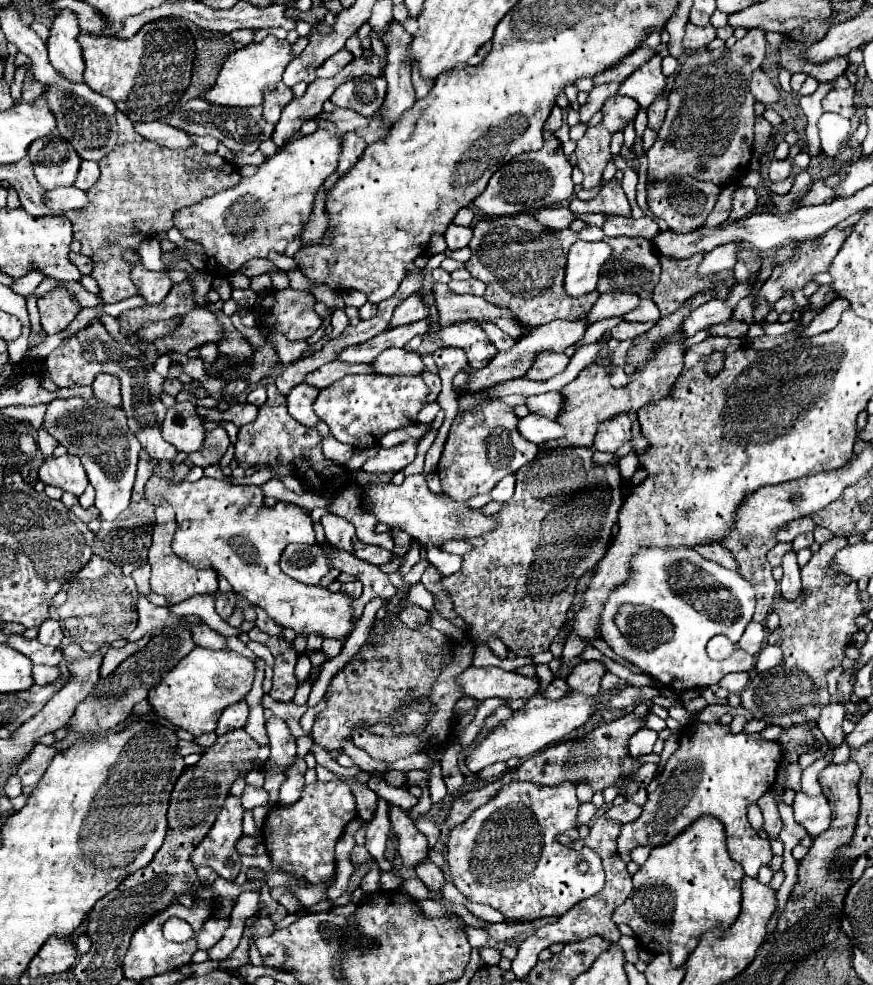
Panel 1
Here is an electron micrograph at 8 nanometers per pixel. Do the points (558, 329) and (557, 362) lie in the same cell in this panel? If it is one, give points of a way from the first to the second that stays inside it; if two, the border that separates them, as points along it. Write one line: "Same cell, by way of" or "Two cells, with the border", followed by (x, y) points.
Two cells, with the border (525, 377), (527, 370), (529, 370), (529, 368), (532, 366), (533, 360), (536, 359), (536, 357), (540, 356), (542, 353), (564, 352)

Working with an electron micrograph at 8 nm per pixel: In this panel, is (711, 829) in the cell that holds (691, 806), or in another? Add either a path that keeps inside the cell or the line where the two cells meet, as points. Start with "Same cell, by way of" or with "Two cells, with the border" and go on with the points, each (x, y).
Two cells, with the border (651, 847), (671, 843), (687, 826), (696, 822), (697, 818), (704, 816), (715, 817), (725, 827), (729, 856), (742, 866), (746, 877)

